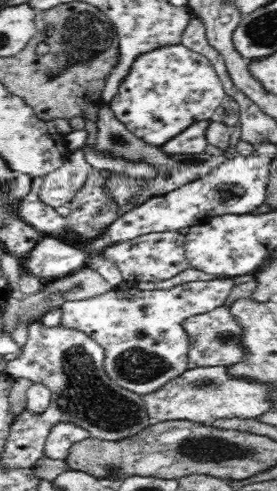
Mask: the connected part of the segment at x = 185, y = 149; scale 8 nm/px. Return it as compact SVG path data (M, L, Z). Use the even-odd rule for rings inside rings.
M210 120L194 122L182 134L175 136L168 144L165 144L161 149L165 153L172 154L199 154L204 152L208 146L206 140L206 131L209 127Z

